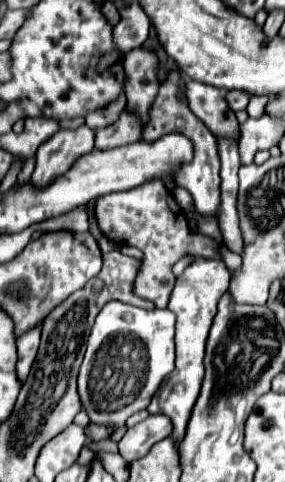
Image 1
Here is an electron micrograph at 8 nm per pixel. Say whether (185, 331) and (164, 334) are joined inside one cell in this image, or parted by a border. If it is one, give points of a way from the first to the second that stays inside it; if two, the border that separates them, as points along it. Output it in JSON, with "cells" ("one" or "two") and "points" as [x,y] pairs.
{"cells":"two","points":[[147,409],[164,378],[169,376],[173,369],[176,368],[176,315],[168,308]]}

